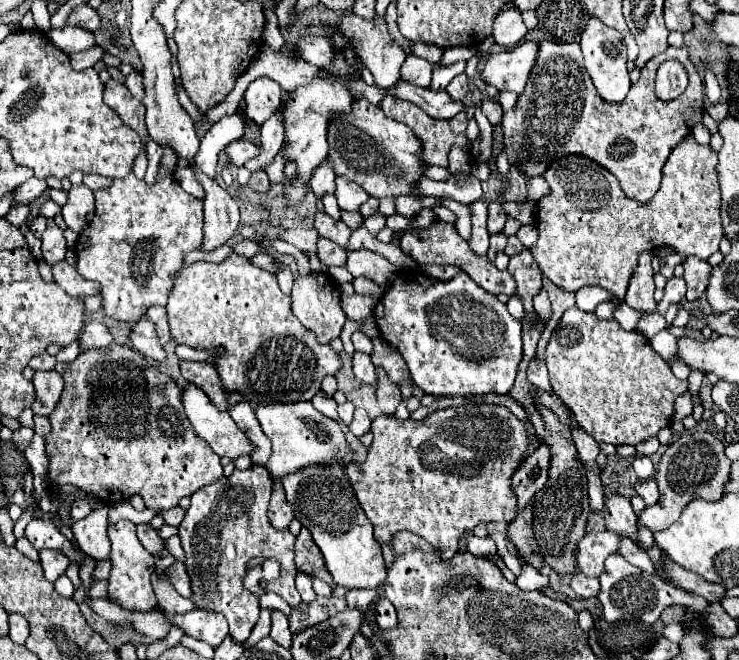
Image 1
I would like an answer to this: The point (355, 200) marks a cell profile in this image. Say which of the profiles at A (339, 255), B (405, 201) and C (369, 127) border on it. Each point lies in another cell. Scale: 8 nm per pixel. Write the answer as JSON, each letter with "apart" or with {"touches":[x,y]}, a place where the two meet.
{"A":"apart","B":"apart","C":{"touches":[356,183]}}

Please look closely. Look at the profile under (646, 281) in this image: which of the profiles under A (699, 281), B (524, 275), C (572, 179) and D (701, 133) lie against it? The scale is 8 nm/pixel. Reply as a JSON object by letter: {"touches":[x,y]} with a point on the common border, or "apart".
{"A":"apart","B":"apart","C":{"touches":[633,270]},"D":"apart"}

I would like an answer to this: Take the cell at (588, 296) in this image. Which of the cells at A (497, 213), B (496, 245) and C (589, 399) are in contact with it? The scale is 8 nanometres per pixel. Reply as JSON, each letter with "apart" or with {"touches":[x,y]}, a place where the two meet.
{"A":"apart","B":"apart","C":{"touches":[584,310]}}

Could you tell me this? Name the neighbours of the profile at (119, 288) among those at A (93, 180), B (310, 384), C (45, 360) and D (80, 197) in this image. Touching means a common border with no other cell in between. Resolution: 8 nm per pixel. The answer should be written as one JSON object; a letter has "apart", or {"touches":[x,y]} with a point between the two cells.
{"A":{"touches":[104,188]},"B":{"touches":[173,285]},"C":"apart","D":{"touches":[93,202]}}

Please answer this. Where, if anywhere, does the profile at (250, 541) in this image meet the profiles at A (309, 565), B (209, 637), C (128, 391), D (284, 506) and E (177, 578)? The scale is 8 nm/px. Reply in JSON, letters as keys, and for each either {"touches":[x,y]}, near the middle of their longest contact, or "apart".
{"A":{"touches":[293,555]},"B":{"touches":[217,612]},"C":{"touches":[206,484]},"D":{"touches":[267,511]},"E":{"touches":[190,580]}}

